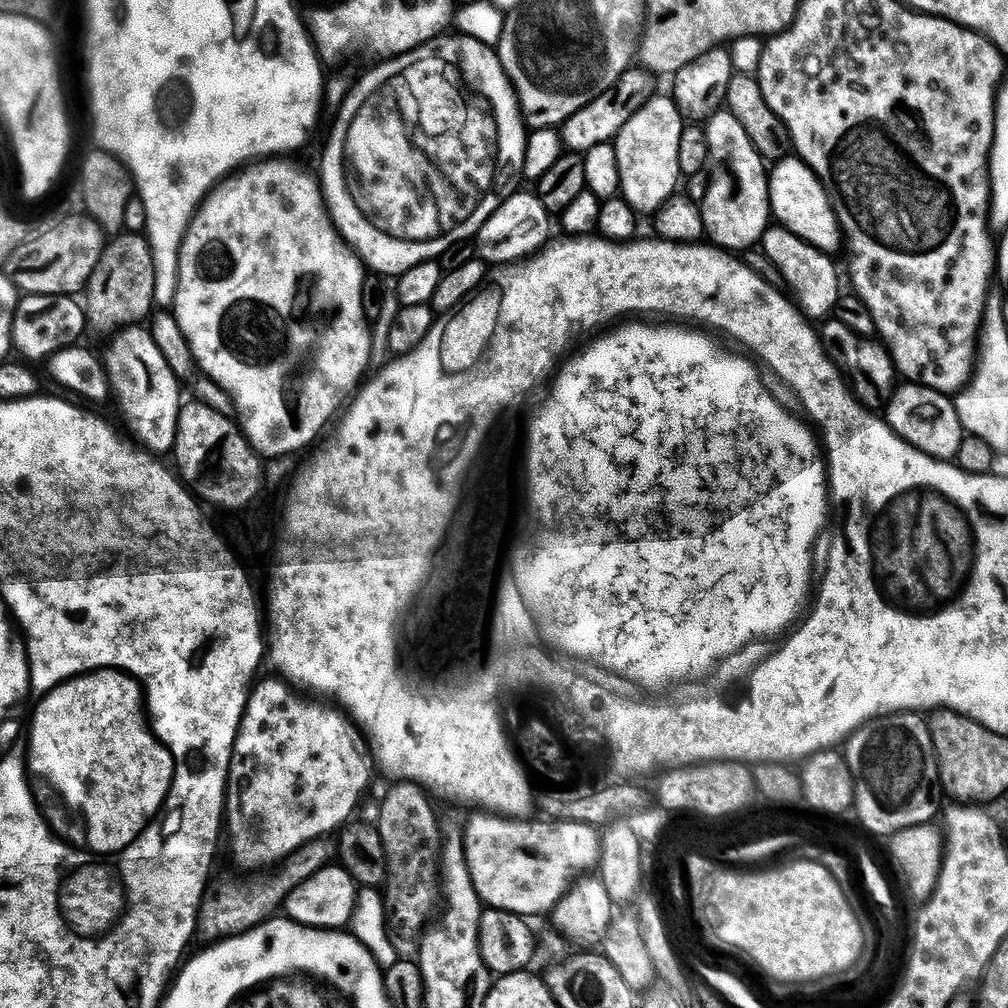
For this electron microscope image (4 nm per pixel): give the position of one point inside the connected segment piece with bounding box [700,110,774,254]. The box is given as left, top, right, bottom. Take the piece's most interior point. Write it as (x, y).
(733, 220)

